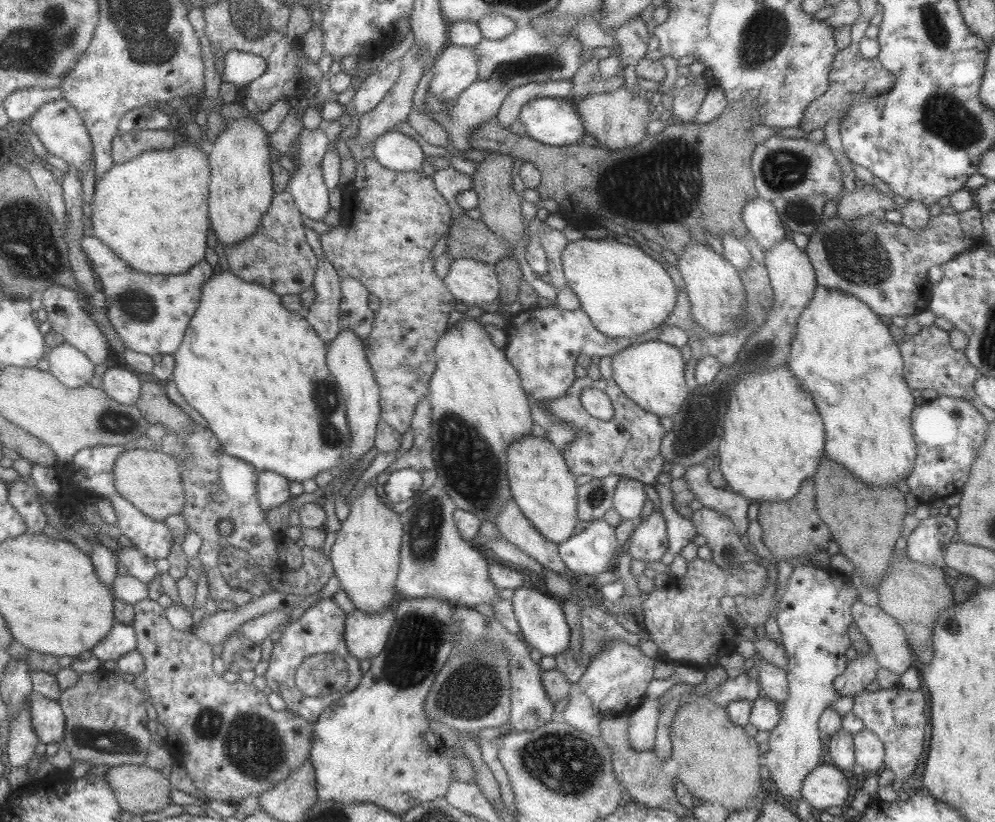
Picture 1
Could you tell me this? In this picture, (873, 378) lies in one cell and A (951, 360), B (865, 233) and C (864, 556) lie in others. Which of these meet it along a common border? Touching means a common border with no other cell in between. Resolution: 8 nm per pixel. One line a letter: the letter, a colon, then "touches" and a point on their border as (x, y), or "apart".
A: touches (902, 366)
B: touches (850, 294)
C: touches (856, 478)

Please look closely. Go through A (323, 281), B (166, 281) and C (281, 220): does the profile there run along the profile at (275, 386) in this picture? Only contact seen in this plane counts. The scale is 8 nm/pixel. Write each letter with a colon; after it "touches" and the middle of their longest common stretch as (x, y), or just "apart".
A: touches (313, 330)
B: touches (191, 315)
C: touches (254, 282)

